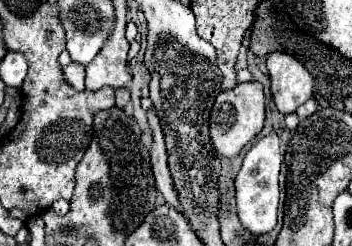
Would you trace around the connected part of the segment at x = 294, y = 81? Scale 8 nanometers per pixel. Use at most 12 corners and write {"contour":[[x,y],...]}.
{"contour":[[286,52],[266,66],[278,112],[312,96],[312,74]]}

